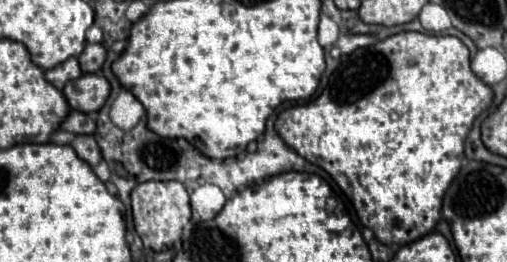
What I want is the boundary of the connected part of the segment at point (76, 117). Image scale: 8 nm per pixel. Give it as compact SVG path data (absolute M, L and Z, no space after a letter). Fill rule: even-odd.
M71 111L69 117L63 121L61 129L71 133L95 133L95 121L81 111Z

